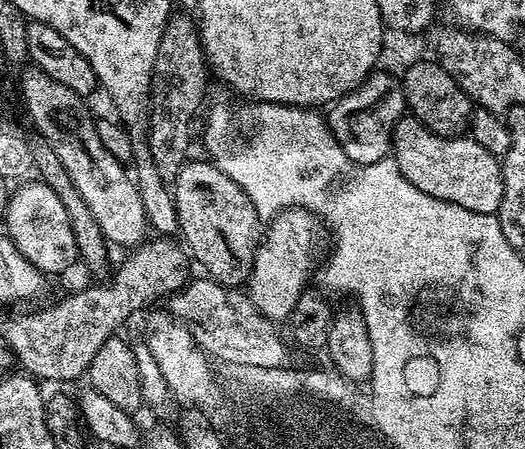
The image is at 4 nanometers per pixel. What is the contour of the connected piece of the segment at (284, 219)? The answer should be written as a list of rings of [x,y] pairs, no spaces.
[[[287,207],[270,218],[268,229],[255,251],[254,267],[245,284],[245,293],[255,309],[274,323],[290,318],[293,306],[303,295],[306,281],[315,263],[315,249],[321,241],[323,227],[312,211],[303,207]]]

